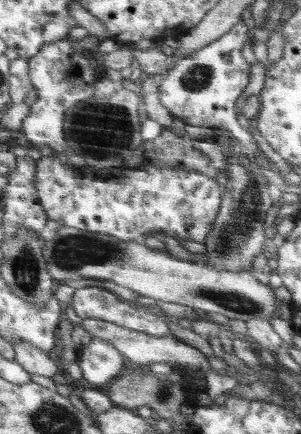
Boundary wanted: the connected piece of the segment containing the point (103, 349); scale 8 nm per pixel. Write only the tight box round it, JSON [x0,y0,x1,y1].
[77,338,125,387]

